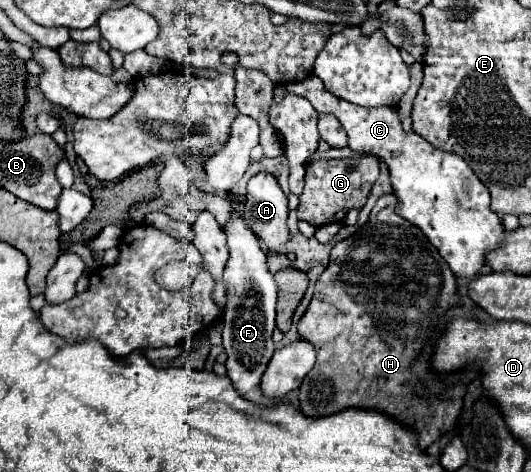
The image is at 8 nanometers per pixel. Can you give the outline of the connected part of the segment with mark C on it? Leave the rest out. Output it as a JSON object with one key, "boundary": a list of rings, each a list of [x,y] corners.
{"boundary":[[[308,75],[304,83],[286,83],[284,89],[306,97],[318,113],[334,115],[348,133],[348,147],[360,153],[372,153],[386,161],[390,183],[398,197],[398,215],[420,227],[428,241],[438,249],[456,277],[474,277],[486,265],[486,253],[504,243],[506,229],[498,213],[490,209],[490,193],[486,185],[456,153],[444,153],[418,133],[404,133],[394,107],[358,107],[344,99],[336,99],[324,89],[316,75]]]}

